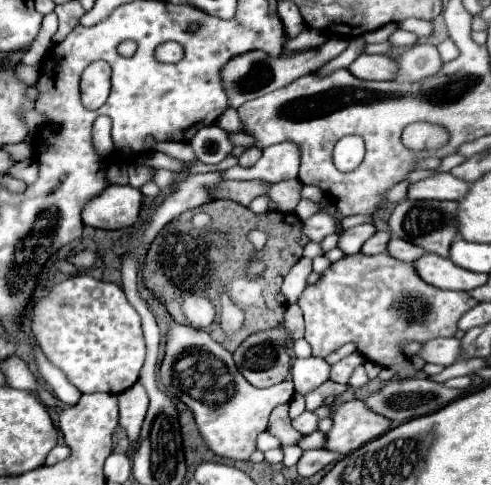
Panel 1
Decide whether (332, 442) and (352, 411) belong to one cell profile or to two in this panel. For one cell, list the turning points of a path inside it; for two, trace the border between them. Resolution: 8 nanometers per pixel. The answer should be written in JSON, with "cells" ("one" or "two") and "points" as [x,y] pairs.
{"cells":"one","points":[[344,428]]}

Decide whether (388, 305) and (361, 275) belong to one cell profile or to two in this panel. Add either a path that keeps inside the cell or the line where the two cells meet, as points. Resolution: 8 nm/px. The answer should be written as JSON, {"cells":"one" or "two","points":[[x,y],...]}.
{"cells":"one","points":[[381,285]]}

